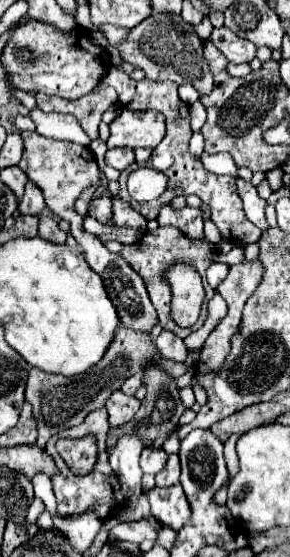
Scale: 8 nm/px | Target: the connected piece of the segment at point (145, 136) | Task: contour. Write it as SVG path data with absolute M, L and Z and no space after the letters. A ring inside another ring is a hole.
M124 109L110 123L108 149L114 147L150 147L154 149L164 139L164 117L158 111L128 111Z

